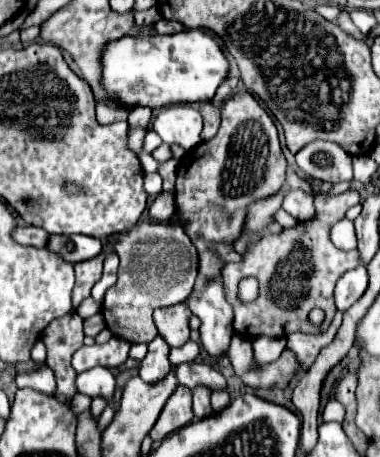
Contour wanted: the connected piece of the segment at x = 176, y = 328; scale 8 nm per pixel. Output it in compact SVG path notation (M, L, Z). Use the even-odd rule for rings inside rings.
M187 303L161 307L161 309L155 309L153 313L159 335L171 347L181 347L189 341L189 317L191 317L191 311L187 309Z

